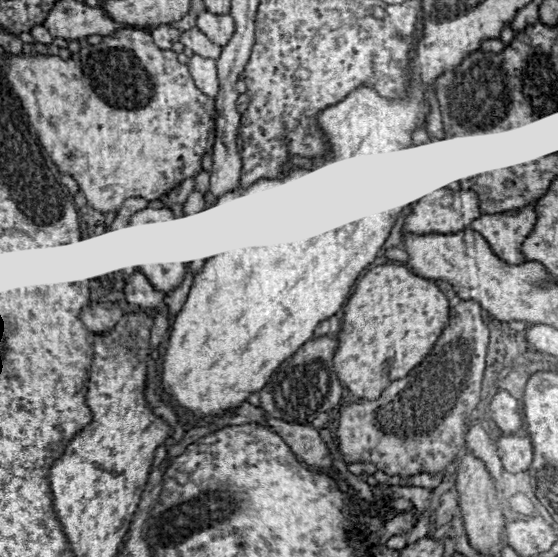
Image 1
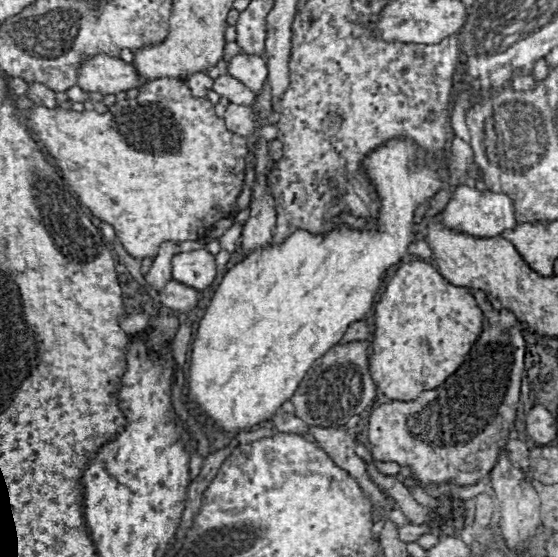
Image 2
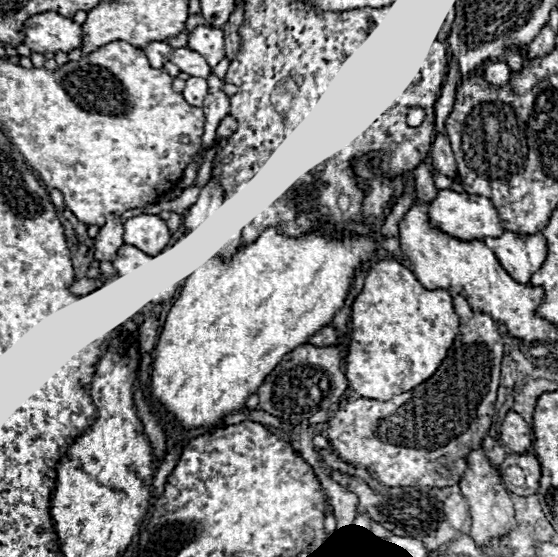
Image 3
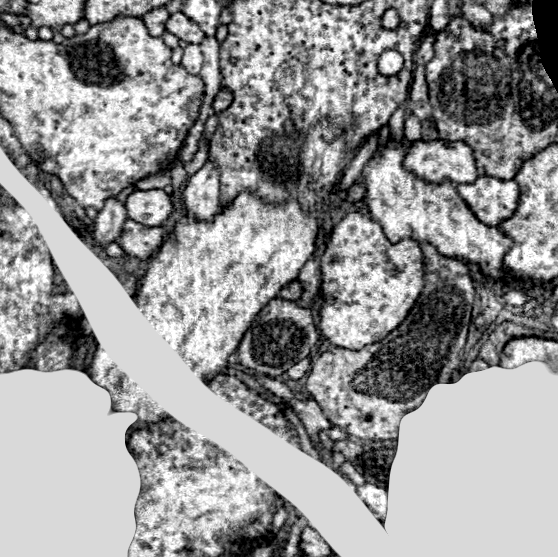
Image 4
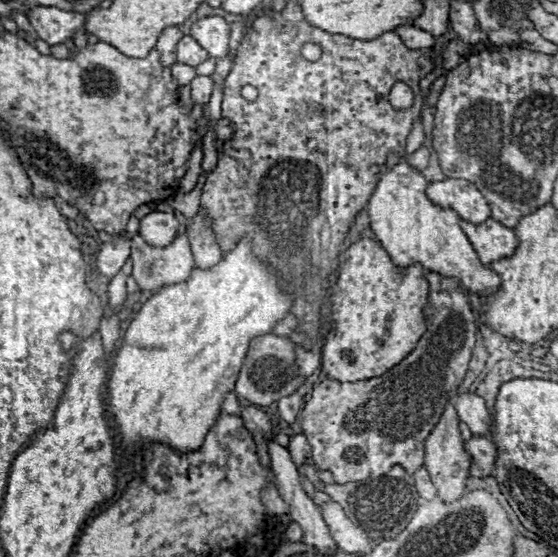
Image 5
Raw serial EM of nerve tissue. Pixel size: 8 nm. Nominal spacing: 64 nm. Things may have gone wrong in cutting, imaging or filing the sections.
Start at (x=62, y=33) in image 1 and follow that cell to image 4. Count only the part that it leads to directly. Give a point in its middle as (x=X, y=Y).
(x=51, y=8)

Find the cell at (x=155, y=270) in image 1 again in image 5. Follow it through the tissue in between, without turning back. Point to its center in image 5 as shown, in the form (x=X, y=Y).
(x=158, y=228)

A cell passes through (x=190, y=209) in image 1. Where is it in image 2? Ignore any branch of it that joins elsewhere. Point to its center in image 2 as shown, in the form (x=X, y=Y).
(x=231, y=240)

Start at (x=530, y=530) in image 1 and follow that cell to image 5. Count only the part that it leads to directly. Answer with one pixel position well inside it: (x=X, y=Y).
(x=529, y=556)

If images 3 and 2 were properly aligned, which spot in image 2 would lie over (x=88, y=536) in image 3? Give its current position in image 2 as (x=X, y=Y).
(x=122, y=545)

